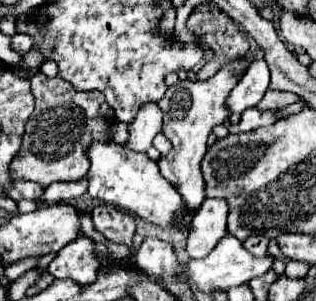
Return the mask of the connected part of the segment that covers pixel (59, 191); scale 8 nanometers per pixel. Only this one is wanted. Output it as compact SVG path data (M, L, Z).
M82 178L78 182L54 182L44 190L44 200L48 204L56 204L62 200L72 200L82 196L88 190L88 178Z

